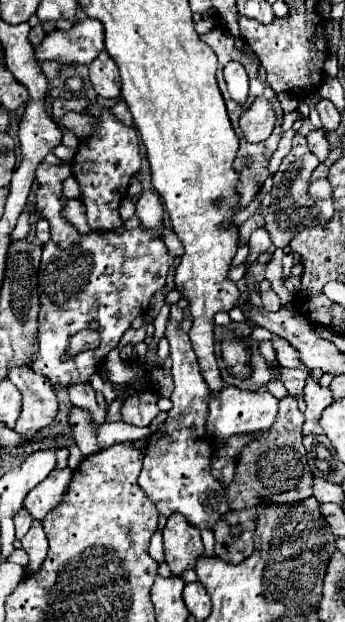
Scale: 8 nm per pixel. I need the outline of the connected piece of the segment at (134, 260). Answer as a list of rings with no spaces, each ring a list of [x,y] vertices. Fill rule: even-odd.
[[[39,163],[35,171],[39,189],[37,189],[37,209],[45,215],[45,219],[51,223],[51,241],[43,247],[43,257],[41,257],[41,267],[39,267],[39,297],[41,297],[41,315],[39,315],[39,353],[37,359],[33,361],[33,371],[39,375],[45,375],[53,385],[75,385],[75,383],[89,383],[89,377],[99,371],[99,365],[107,357],[111,349],[115,349],[123,337],[123,333],[131,327],[131,321],[139,315],[145,315],[149,309],[149,299],[153,293],[161,287],[165,287],[165,277],[169,267],[173,265],[173,257],[167,253],[167,247],[163,239],[155,237],[143,227],[123,231],[119,233],[89,233],[89,235],[79,235],[77,229],[67,223],[61,217],[61,209],[67,203],[67,199],[61,193],[61,183],[71,177],[71,165],[47,165]],[[93,321],[99,323],[99,333],[101,333],[101,345],[93,351],[83,351],[67,361],[61,361],[65,355],[65,347],[69,339],[89,327]]]

